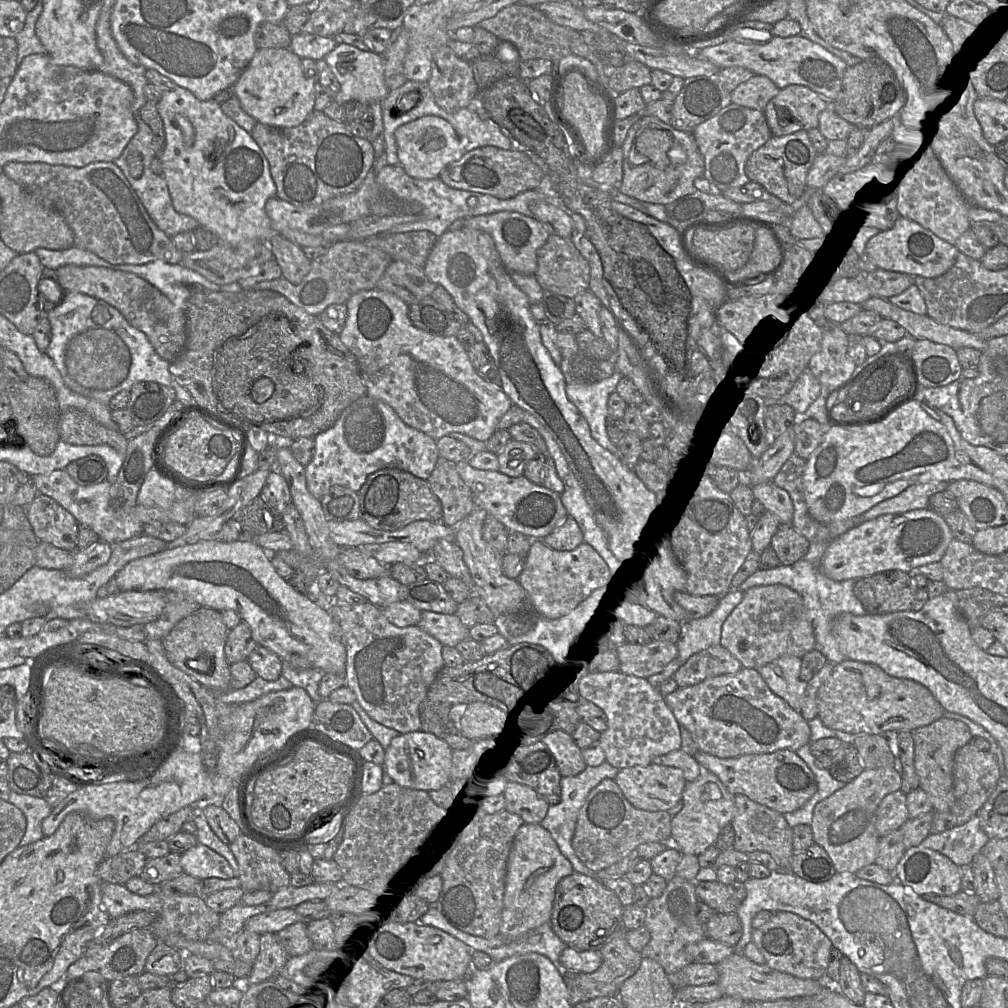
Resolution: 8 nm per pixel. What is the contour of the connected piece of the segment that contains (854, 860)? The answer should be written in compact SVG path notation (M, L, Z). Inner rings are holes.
M894 767L864 769L851 782L816 804L811 823L814 843L828 853L838 873L855 874L875 863L880 841L875 826L877 809L883 798L901 789L901 785L902 775Z

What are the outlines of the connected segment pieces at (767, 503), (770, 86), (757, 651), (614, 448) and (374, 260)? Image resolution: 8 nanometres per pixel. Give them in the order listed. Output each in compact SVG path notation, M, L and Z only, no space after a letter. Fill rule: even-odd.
M773 482L757 484L751 489L754 498L776 516L780 525L791 525L794 509L786 490L779 488Z
M756 74L731 92L731 103L764 111L768 102L779 90L768 77Z
M782 584L755 586L743 593L742 601L733 609L722 625L720 644L741 663L743 668L759 669L782 657L802 658L815 648L815 635L811 617L802 597Z
M616 370L611 377L597 383L566 383L566 395L586 419L598 444L623 461L618 446L610 440L606 431L608 398L616 391L622 377L622 373Z
M337 241L328 245L324 255L311 262L311 270L300 284L293 284L280 277L259 282L252 289L274 290L307 313L319 315L329 305L346 303L358 291L376 288L379 279L392 261L387 253L368 246L364 241Z

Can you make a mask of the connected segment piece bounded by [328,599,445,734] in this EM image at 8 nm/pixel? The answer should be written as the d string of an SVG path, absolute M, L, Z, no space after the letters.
M330 599L328 612L339 624L346 647L345 684L355 693L361 707L373 720L401 734L420 731L420 705L438 673L445 666L442 657L443 645L418 626L398 627L392 624L383 614L382 608L370 602L352 605L338 599Z

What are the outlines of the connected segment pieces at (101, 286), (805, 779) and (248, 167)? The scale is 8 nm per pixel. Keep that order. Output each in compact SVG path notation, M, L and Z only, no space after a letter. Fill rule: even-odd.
M64 265L56 269L56 273L66 292L92 296L119 310L130 325L147 336L156 353L164 360L173 362L184 351L187 342L185 311L143 278L130 272L101 266Z
M789 749L767 754L747 754L732 758L719 758L697 751L694 757L703 769L715 774L733 795L745 795L752 801L781 814L796 811L817 790L817 783L810 768L795 751Z
M147 69L146 77L161 93L157 109L163 121L165 146L157 157L174 209L193 217L199 227L231 246L268 242L279 234L272 228L265 210L267 200L276 197L277 188L269 162L251 134L225 115L214 99L199 100L154 69ZM177 114L185 116L194 128L191 145L186 144L178 127Z

